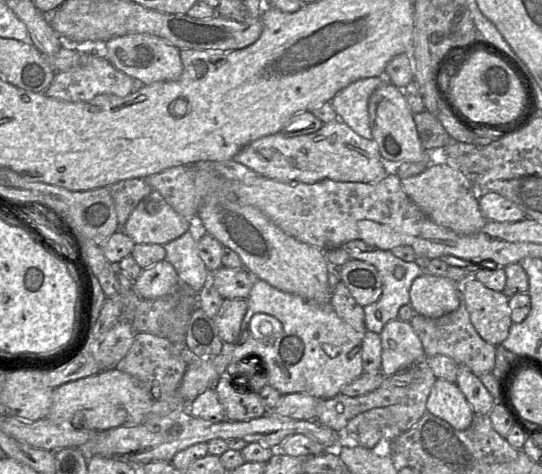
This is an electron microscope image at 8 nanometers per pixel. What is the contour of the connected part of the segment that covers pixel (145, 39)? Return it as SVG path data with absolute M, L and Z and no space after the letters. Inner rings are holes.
M140 33L115 37L101 44L100 50L118 70L141 85L158 81L174 81L179 79L183 72L180 49L155 35Z

